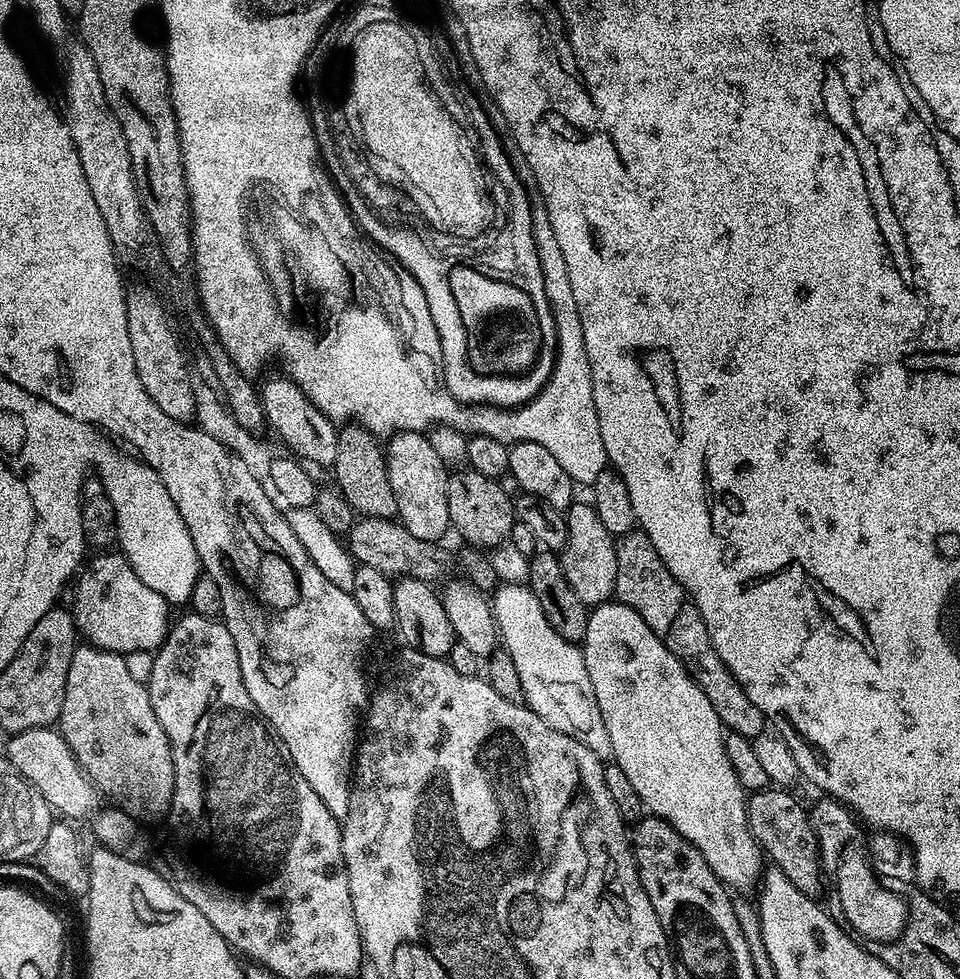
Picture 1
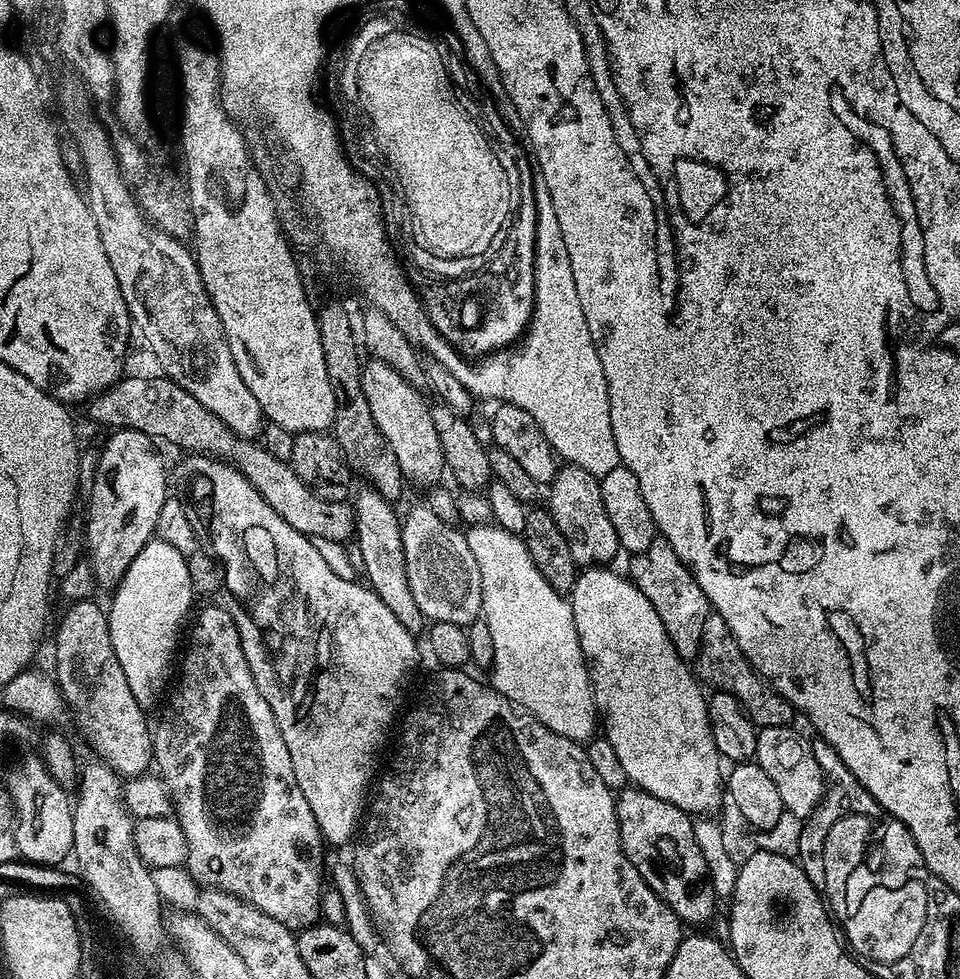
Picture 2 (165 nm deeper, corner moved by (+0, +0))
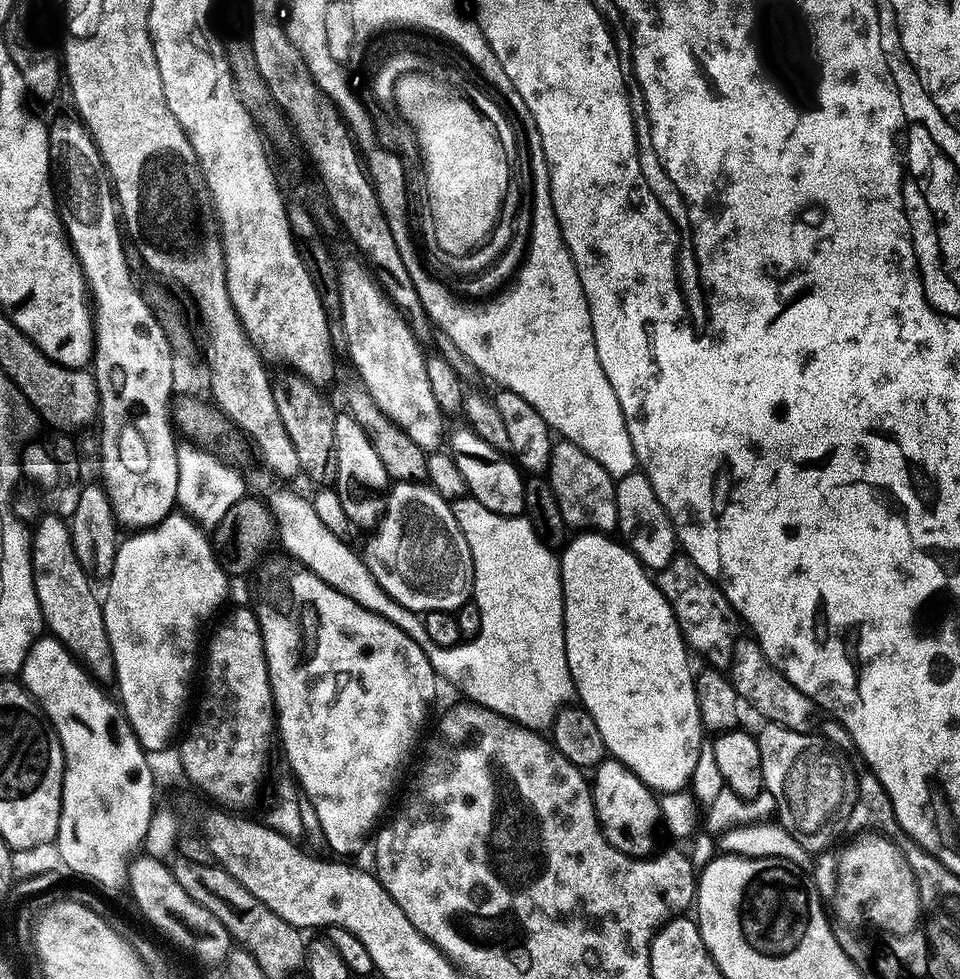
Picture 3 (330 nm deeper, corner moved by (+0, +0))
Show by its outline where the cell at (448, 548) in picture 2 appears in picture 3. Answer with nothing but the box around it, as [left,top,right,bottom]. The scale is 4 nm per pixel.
[362,483,472,614]

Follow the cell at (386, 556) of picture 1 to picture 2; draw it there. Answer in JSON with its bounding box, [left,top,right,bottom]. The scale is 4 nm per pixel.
[87,375,356,545]

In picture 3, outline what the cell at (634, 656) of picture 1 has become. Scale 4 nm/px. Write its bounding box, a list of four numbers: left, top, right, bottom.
[558,530,706,794]

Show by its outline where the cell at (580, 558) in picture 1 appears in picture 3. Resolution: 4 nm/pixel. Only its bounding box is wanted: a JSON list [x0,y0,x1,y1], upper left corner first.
[546,438,618,534]

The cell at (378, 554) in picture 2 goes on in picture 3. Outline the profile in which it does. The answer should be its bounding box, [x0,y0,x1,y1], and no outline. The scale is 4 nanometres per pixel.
[334,415,390,530]

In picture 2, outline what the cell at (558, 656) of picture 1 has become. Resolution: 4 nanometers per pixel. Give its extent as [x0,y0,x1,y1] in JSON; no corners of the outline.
[466,526,598,742]

